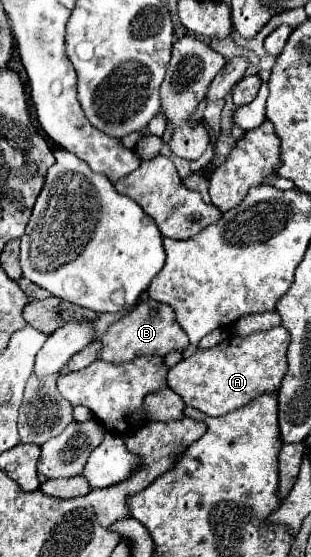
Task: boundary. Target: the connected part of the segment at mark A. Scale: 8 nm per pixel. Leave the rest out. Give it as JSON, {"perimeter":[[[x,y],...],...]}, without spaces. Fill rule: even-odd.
{"perimeter":[[[282,325],[248,337],[230,337],[212,349],[198,349],[192,357],[174,365],[166,375],[168,387],[174,389],[186,405],[196,407],[210,417],[222,417],[264,393],[280,389],[284,373],[288,371],[288,343],[290,333]]]}

